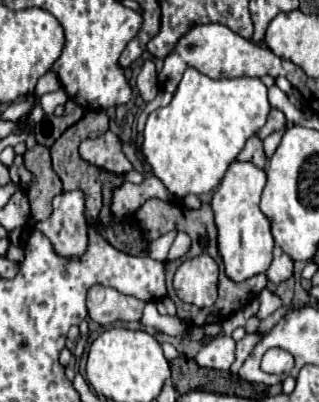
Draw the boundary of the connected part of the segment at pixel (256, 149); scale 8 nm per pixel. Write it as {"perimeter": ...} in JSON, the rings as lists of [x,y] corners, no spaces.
{"perimeter":[[[258,135],[250,137],[250,139],[246,141],[246,147],[240,151],[240,155],[238,155],[236,159],[240,159],[240,161],[252,161],[252,163],[258,165],[258,167],[266,167],[268,157],[266,157],[266,153],[264,153],[262,139],[260,139]]]}

